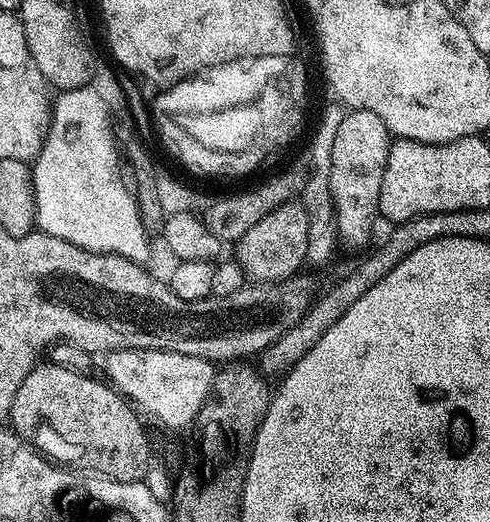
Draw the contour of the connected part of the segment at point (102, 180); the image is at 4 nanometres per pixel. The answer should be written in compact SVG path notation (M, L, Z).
M91 85L62 91L55 96L48 138L44 140L44 147L32 167L32 184L36 190L36 227L87 251L105 251L107 255L121 255L143 264L148 255L150 235L140 220L136 196L126 192L122 185L122 155L118 150L117 136L112 136L112 115L108 108L109 101L102 100Z

